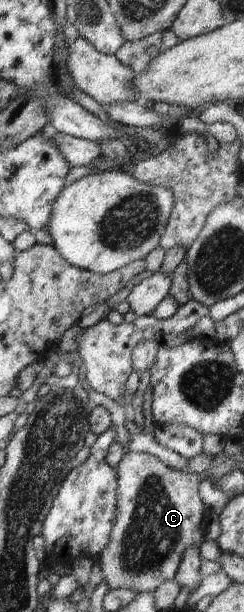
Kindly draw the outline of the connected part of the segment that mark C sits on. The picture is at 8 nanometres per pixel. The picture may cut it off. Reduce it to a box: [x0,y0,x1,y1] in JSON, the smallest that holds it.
[97,451,212,593]

